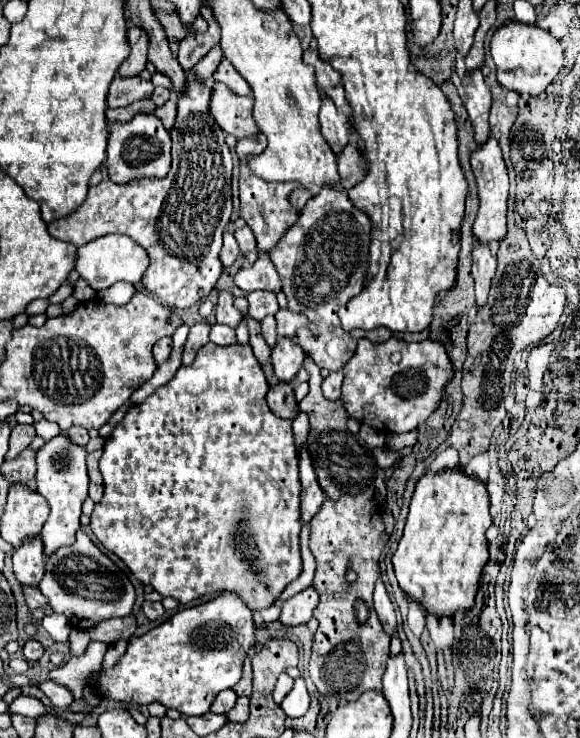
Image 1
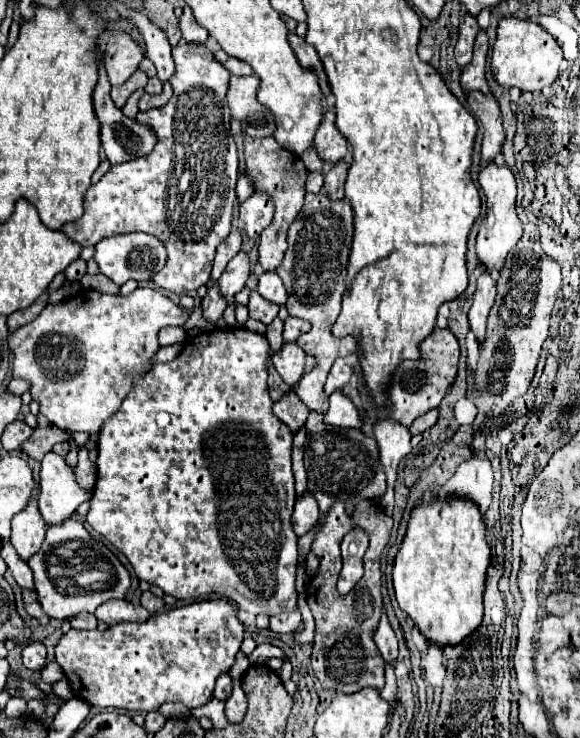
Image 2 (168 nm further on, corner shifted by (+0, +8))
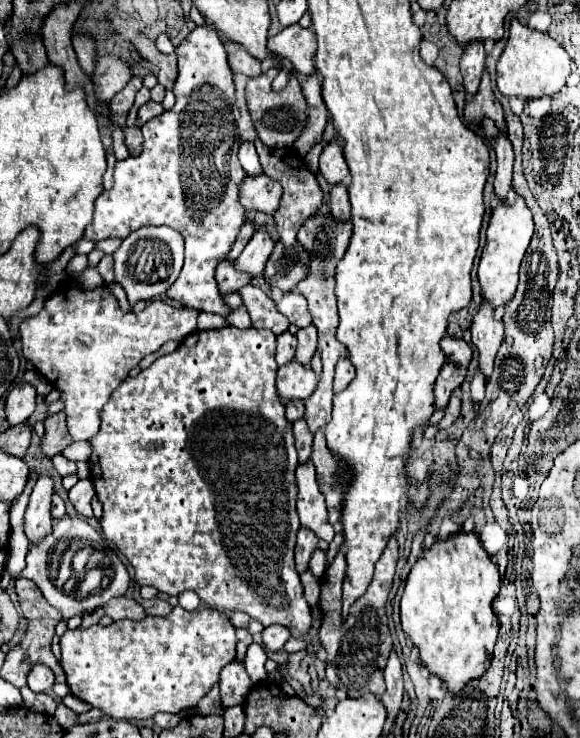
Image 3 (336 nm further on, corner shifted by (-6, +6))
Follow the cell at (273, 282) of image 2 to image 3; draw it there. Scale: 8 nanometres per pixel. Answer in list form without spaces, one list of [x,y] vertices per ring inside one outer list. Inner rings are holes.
[[[295,291],[285,293],[283,299],[277,303],[277,309],[289,319],[289,323],[297,325],[299,329],[311,325],[311,315],[307,311],[307,299]]]

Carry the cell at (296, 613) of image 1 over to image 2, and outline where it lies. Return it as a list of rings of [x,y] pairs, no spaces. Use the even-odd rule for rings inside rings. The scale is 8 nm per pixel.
[[[295,609],[295,611],[283,611],[279,615],[273,615],[271,617],[271,623],[269,623],[269,629],[275,631],[275,633],[293,633],[299,625],[301,625],[301,611]]]

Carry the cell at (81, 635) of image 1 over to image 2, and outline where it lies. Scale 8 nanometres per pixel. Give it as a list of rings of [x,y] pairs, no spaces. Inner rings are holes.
[[[207,599],[185,607],[151,615],[145,623],[117,623],[107,631],[69,629],[57,643],[57,663],[63,667],[75,697],[87,699],[97,707],[121,707],[129,711],[157,711],[161,703],[183,703],[197,709],[213,699],[213,687],[219,675],[229,673],[235,655],[241,649],[245,629],[237,617],[237,607],[229,599]]]

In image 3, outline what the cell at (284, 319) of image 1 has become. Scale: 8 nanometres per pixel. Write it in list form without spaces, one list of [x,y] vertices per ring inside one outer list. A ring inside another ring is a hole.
[[[315,325],[301,329],[297,333],[297,339],[299,339],[299,345],[297,345],[297,357],[295,359],[303,367],[311,367],[311,359],[313,359],[313,353],[317,349],[317,329],[315,329]]]

